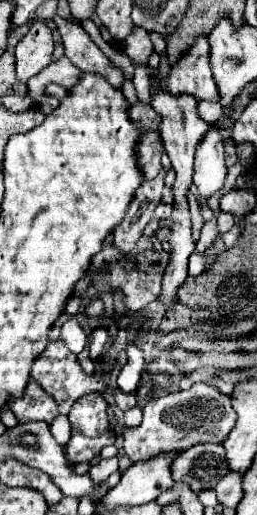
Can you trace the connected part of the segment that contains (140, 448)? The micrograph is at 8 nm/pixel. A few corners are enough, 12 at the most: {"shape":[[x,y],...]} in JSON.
{"shape":[[211,383],[149,399],[125,453],[223,443],[237,421]]}

